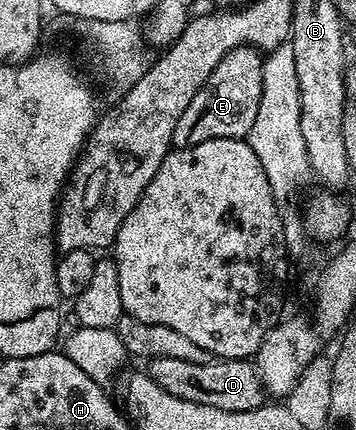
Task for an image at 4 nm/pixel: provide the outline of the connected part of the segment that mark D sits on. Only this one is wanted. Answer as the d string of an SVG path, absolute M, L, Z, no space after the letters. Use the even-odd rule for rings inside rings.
M152 357L149 365L151 365L149 376L157 383L157 387L165 387L169 395L177 395L177 399L189 399L189 403L201 403L205 407L217 407L221 411L253 411L260 409L265 403L265 390L259 378L259 372L247 359L241 361L215 359L210 365L202 365L201 363L185 363L185 359Z

